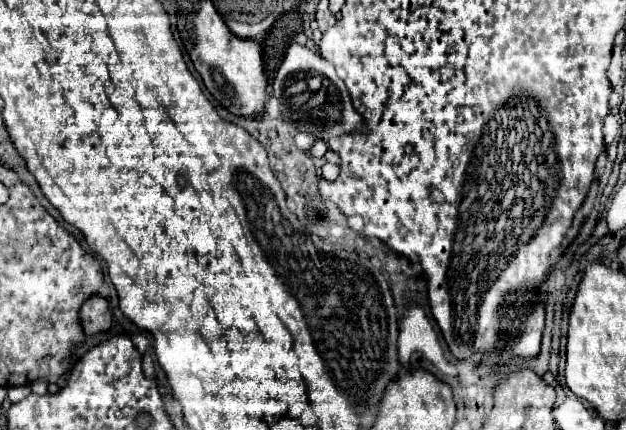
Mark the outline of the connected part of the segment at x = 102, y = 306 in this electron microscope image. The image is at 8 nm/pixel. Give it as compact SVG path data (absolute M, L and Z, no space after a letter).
M100 295L90 297L82 305L80 315L82 315L82 329L88 337L102 333L102 331L108 331L112 325L112 313L108 309L108 303Z

